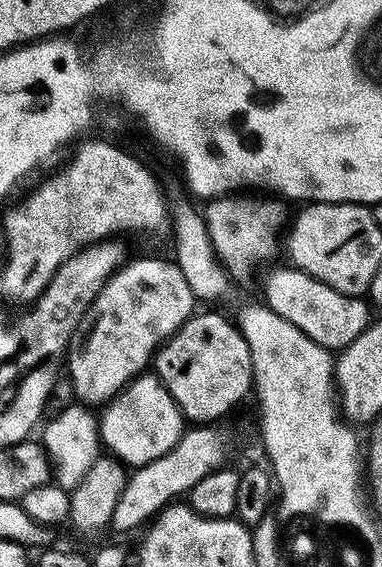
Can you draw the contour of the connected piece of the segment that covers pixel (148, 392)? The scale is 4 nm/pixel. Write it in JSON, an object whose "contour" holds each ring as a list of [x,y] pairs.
{"contour":[[[144,371],[134,377],[113,400],[102,406],[98,418],[102,448],[110,456],[119,458],[127,467],[138,467],[153,463],[153,459],[161,459],[161,455],[168,453],[185,432],[182,411],[161,379],[151,371]]]}

